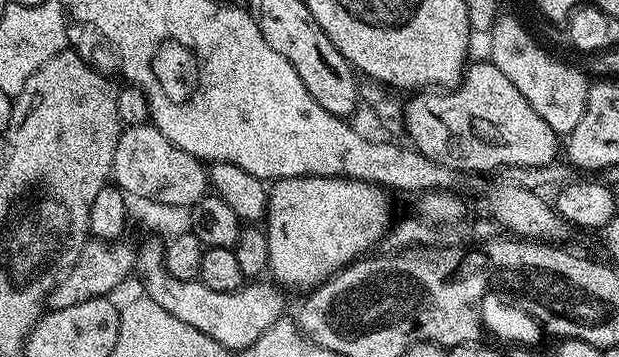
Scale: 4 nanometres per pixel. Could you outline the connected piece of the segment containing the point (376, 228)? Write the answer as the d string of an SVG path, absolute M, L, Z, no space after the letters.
M280 178L269 187L264 229L268 240L268 274L279 287L295 286L301 292L317 288L339 270L357 262L385 239L392 226L390 198L383 187L373 182L361 182L355 178Z

